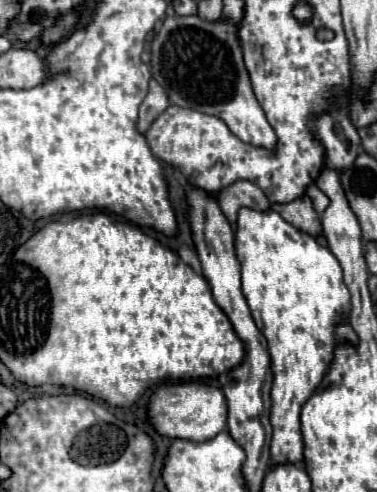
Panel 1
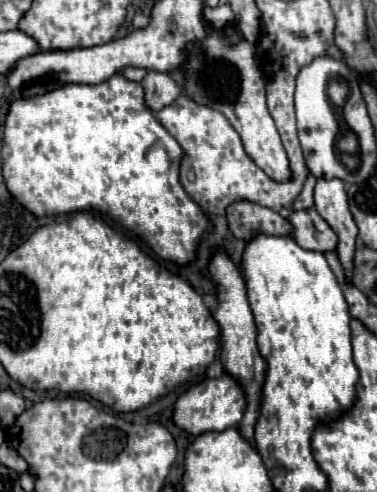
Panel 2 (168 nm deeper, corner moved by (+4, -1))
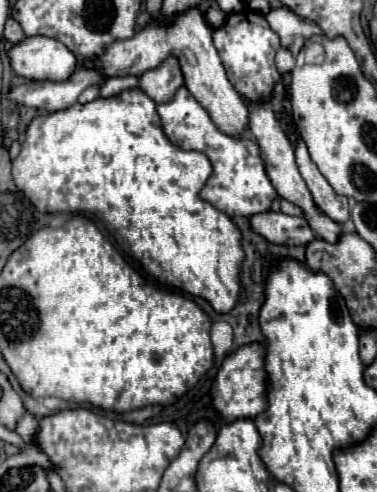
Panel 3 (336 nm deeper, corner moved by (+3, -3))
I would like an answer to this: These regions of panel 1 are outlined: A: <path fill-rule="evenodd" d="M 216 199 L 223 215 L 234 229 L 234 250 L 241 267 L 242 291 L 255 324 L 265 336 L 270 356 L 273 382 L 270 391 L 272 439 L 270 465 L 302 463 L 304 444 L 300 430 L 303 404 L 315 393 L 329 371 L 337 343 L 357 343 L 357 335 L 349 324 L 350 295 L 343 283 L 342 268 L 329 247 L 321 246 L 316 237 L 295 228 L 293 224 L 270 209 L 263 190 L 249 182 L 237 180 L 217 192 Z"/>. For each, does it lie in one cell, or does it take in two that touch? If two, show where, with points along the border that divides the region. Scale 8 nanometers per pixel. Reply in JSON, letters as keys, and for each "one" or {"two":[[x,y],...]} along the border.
{"A":{"two":[[270,209],[254,210],[251,207],[243,206],[237,212],[235,229]]}}

